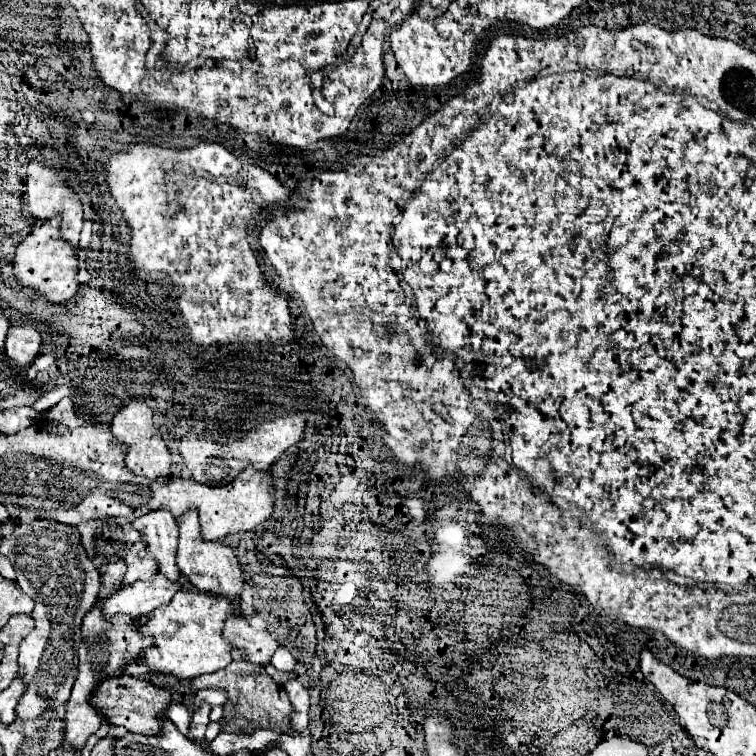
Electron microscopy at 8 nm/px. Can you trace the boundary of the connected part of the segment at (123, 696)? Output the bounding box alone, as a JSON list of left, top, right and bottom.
[91,675,173,735]

